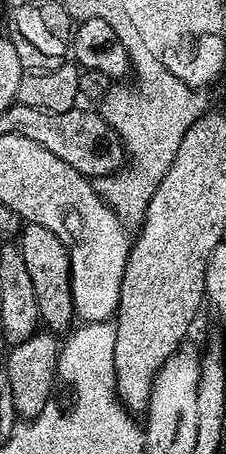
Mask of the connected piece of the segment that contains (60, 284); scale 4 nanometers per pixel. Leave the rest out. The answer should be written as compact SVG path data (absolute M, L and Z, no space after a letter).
M24 223L18 236L18 246L22 261L26 261L26 273L30 273L30 281L34 285L34 297L38 297L41 324L53 333L61 333L60 331L64 330L67 332L73 326L74 312L70 257L66 253L66 245L62 245L62 241L58 241L58 237L50 233L50 229L42 229L42 225Z

